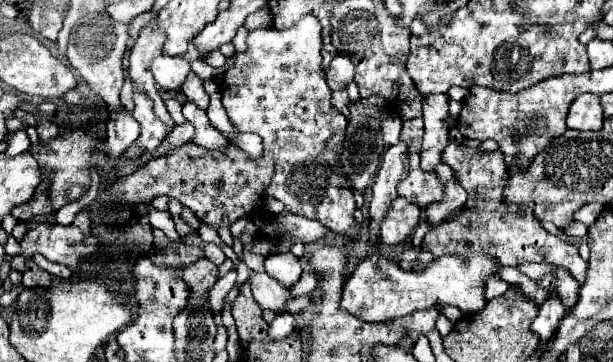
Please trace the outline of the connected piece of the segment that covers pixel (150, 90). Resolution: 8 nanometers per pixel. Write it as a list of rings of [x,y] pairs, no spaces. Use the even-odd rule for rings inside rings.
[[[148,23],[146,27],[142,27],[138,39],[136,39],[136,45],[134,49],[130,51],[130,63],[128,63],[128,71],[130,71],[130,77],[132,77],[132,83],[136,87],[142,87],[148,97],[154,101],[154,111],[156,115],[168,123],[168,131],[172,131],[174,123],[164,107],[164,101],[158,93],[158,87],[156,87],[156,81],[150,73],[150,63],[156,55],[162,53],[162,47],[164,47],[164,41],[166,41],[166,33],[162,31],[162,27],[158,27],[158,23]]]

